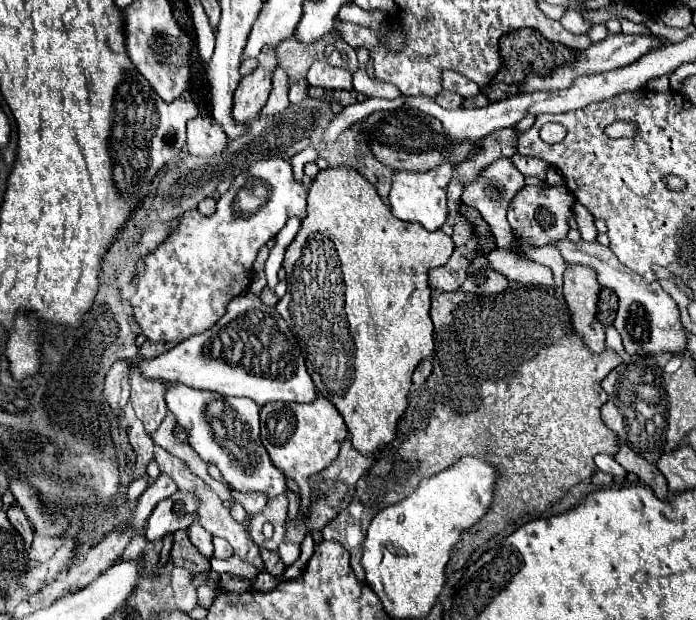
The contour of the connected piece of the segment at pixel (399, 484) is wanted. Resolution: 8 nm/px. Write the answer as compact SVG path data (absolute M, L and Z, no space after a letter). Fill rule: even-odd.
M512 282L510 288L496 298L472 296L462 290L454 294L432 290L430 318L434 322L436 342L432 376L410 394L408 408L396 426L396 438L378 452L374 466L356 482L348 514L338 514L322 530L324 540L336 540L350 552L350 564L360 582L366 580L360 562L362 538L366 536L366 526L372 522L374 514L378 514L378 506L400 502L418 488L420 480L454 466L460 458L474 456L488 460L498 472L498 478L490 510L478 526L462 532L462 538L446 564L448 570L460 570L478 546L504 532L510 524L526 518L526 514L542 514L572 486L590 478L596 470L596 454L612 456L618 450L618 436L600 418L600 408L608 400L600 382L622 362L622 356L608 348L602 354L592 354L586 348L570 324L570 312L558 288Z

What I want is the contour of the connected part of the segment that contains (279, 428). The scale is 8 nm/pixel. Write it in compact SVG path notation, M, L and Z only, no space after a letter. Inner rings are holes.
M316 398L310 404L284 404L284 402L270 402L260 410L260 438L262 444L272 460L272 464L282 470L282 474L298 484L301 495L300 511L304 516L310 515L310 494L308 479L312 474L328 468L338 452L340 444L346 440L348 428L344 418L328 402L326 398Z

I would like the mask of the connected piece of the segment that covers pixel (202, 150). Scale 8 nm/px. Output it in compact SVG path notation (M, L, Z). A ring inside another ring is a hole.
M198 116L188 122L188 142L186 150L192 156L214 156L226 150L228 136L224 130L206 116Z

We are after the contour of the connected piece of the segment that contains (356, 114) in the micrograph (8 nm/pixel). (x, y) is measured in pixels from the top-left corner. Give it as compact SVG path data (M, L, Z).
M398 96L394 100L384 100L384 98L368 98L360 104L350 104L342 110L340 116L336 116L332 120L332 124L328 126L328 130L322 134L322 142L326 142L326 146L332 146L336 142L336 138L340 136L340 132L348 126L352 126L354 122L366 118L368 114L372 114L374 110L396 110L404 106L404 98Z

